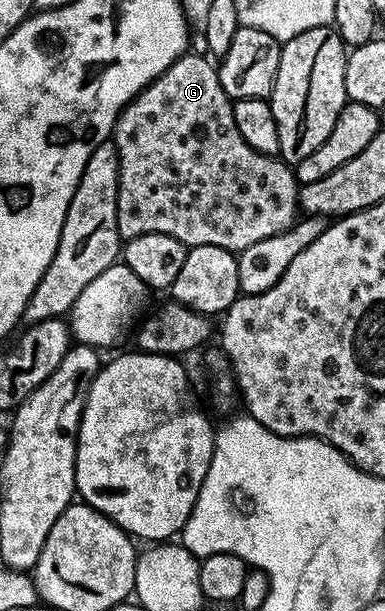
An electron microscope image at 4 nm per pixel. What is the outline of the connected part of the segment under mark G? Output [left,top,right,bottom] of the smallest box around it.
[117,54,299,253]

